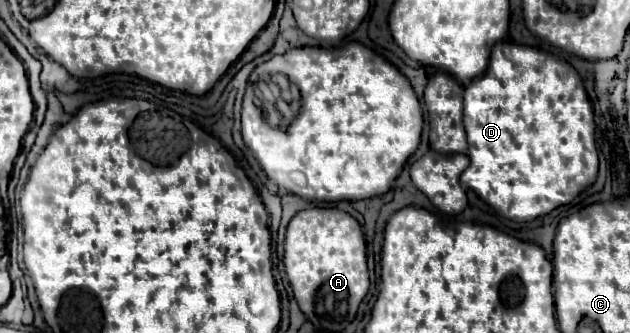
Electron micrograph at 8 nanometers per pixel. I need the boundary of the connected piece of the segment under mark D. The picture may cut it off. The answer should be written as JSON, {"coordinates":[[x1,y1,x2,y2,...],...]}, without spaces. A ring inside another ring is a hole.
{"coordinates":[[500,41,492,47,490,55,490,65,482,77,476,77,464,91,464,127,468,135,468,157,470,157,470,167,460,175,460,185,465,189,474,189,480,199,484,199,490,207,494,207,502,217,514,219,514,221,532,221,540,215,550,213,552,209,570,203,582,189,594,183,598,175,598,151,596,151,596,125,594,125,594,113,592,105,586,97,582,79,578,71,566,63,564,59,558,59,550,53,544,53,540,49,528,47,528,45,514,45]]}

